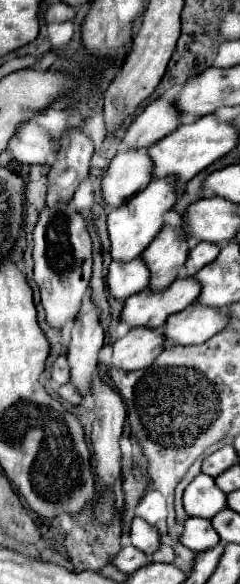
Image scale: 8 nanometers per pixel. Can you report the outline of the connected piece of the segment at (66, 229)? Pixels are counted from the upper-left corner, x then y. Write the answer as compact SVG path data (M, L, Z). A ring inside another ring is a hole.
M55 203L45 207L33 231L33 243L33 271L35 283L41 291L45 319L53 329L63 331L71 327L73 319L81 311L81 303L91 279L91 239L85 229L85 219L73 211L69 203Z

